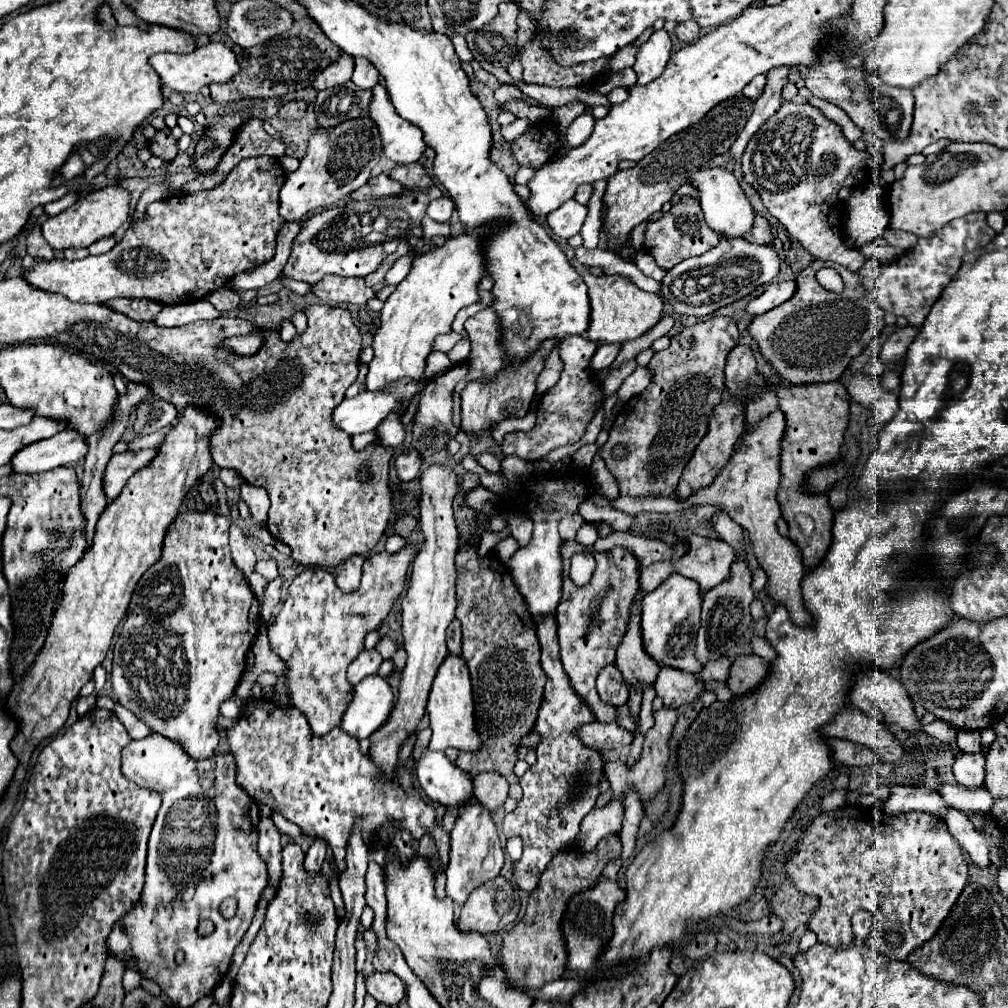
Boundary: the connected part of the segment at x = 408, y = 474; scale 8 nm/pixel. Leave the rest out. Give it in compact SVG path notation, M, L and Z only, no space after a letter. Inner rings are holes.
M408 449L408 451L404 451L404 453L400 453L398 457L396 457L396 473L398 473L398 479L400 481L412 481L412 479L416 479L420 473L420 463L422 463L422 459L420 459L420 453L416 453L414 449Z

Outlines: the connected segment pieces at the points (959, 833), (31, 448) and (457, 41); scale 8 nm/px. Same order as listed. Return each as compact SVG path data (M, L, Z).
M948 809L948 813L944 815L944 821L948 825L950 835L968 853L972 865L976 865L976 867L990 867L992 865L986 839L980 833L976 833L976 827L972 825L972 821L964 813L960 813L956 809Z
M64 429L50 439L24 447L12 457L10 463L14 473L32 475L60 465L72 465L78 459L86 457L86 453L88 453L88 439L74 429Z
M454 35L454 37L452 37L452 43L454 43L454 47L456 47L456 53L458 53L460 61L470 63L470 61L474 59L472 53L470 53L470 49L468 49L468 45L466 45L466 39L464 39L462 35Z

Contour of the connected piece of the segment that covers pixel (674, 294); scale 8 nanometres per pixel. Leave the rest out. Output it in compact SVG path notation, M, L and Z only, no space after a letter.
M722 237L712 251L700 257L684 259L676 267L672 267L662 281L660 297L674 309L674 313L706 317L712 311L750 295L756 287L770 283L778 275L778 271L780 257L774 245L758 245L746 239Z

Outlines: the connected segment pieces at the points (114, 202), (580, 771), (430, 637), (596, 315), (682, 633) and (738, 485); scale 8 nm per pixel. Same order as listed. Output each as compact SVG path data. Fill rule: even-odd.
M108 185L94 189L80 197L72 207L62 211L56 217L48 217L42 223L42 235L46 243L52 249L78 249L78 247L90 247L90 243L114 235L114 231L128 221L128 203L130 203L130 193L118 185Z
M544 615L544 619L536 623L536 635L542 649L542 669L546 673L544 699L538 711L536 727L532 729L540 735L540 743L536 745L538 763L532 765L530 771L526 771L526 775L520 779L524 789L522 801L504 817L504 833L518 835L524 841L522 859L514 863L516 883L524 891L534 891L552 857L562 849L568 849L568 845L576 839L582 819L594 809L594 803L600 795L602 777L600 753L586 747L576 735L576 729L596 721L596 717L584 699L580 699L580 695L572 689L562 667L558 657L560 651L554 615Z
M430 465L420 475L420 487L422 487L422 503L420 503L420 525L424 533L424 545L422 551L414 559L412 567L412 579L408 595L402 601L402 633L404 633L404 649L408 653L406 667L402 671L398 701L394 705L394 711L390 713L390 719L376 731L370 741L370 759L376 759L380 767L384 767L384 775L388 779L394 777L394 767L398 761L398 749L402 741L416 731L424 711L428 693L432 687L432 681L436 677L438 667L448 657L446 649L446 629L456 613L456 591L452 585L452 575L456 583L456 567L454 557L458 553L458 531L454 523L453 501L458 493L458 475L444 467L444 465Z
M582 275L584 283L590 291L592 305L592 321L586 331L586 337L600 343L624 343L640 337L650 327L654 327L662 317L662 299L656 293L646 293L638 289L632 281L622 275Z
M670 575L664 583L660 583L652 593L642 599L640 613L640 629L642 629L642 645L644 651L658 663L666 667L674 667L686 673L700 673L702 663L696 659L696 633L700 627L700 587L692 579L684 579L682 575Z
M780 409L772 411L764 419L760 419L748 435L742 437L736 451L732 453L726 467L716 475L716 479L690 495L686 501L678 501L674 495L670 497L624 497L620 495L614 503L614 509L620 509L628 515L638 513L672 513L680 509L688 509L692 505L714 505L720 511L724 511L732 521L736 521L742 529L748 531L750 543L754 549L754 555L764 569L768 581L766 581L766 593L774 599L776 605L782 605L788 609L790 619L798 627L806 627L812 623L812 615L806 611L800 581L804 577L804 567L800 563L800 551L796 551L796 545L782 537L776 529L776 521L780 519L780 505L776 501L776 491L780 485L780 435L784 435L784 415L780 415Z

